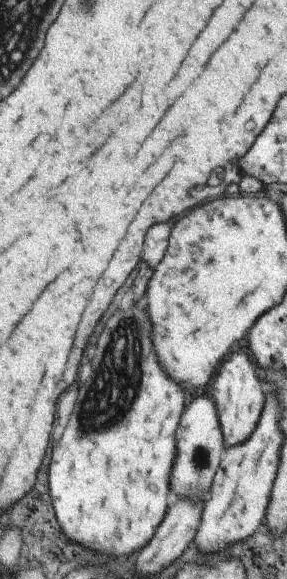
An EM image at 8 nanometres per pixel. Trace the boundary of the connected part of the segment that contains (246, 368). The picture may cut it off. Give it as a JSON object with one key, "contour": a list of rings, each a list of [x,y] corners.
{"contour":[[[242,351],[228,353],[218,365],[207,388],[215,404],[224,447],[238,446],[254,430],[262,407],[264,391],[254,367]]]}

